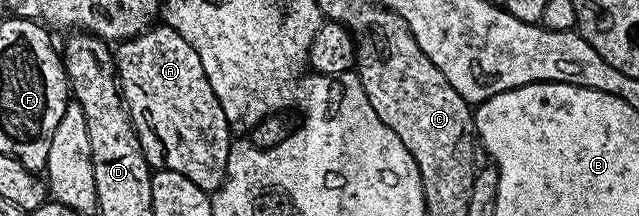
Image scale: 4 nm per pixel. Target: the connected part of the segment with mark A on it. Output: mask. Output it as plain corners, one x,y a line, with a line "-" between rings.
155,24
144,33
117,43
116,69
126,111
130,113
134,131
151,167
180,172
180,176
188,176
192,184
204,191
217,190
226,178
232,127
230,119
224,116
224,108
220,108
220,100
216,100
216,92
212,92
212,84
208,84
208,76
204,72
204,64
200,64
200,56
196,56
196,48
192,48
192,44
188,44
188,40
184,40
184,36
171,26

